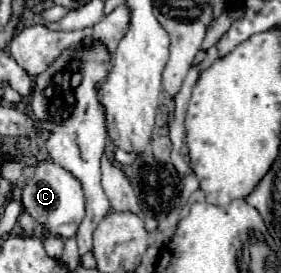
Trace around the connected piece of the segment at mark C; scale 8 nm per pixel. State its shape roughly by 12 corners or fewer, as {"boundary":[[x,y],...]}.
{"boundary":[[41,161],[23,209],[49,233],[73,237],[85,217],[79,179]]}

